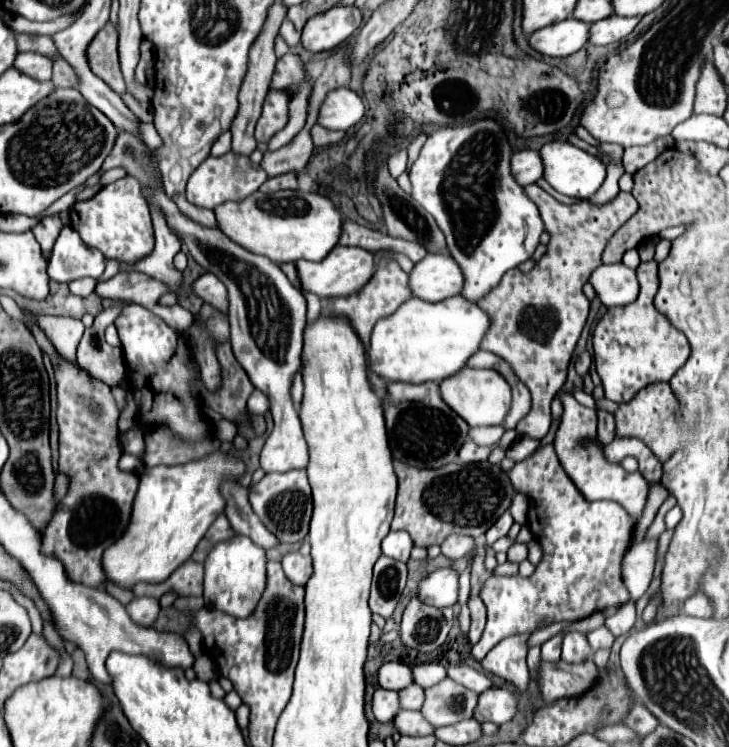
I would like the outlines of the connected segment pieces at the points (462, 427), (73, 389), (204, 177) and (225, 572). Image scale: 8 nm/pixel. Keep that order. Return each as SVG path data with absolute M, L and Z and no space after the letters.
M389 383L387 393L383 411L393 459L419 469L439 469L459 461L459 447L469 437L469 425L447 407L439 393L439 383Z
M59 355L55 369L57 379L57 423L59 423L59 473L69 477L69 491L63 497L61 505L57 505L49 525L43 531L43 551L47 555L55 555L63 561L67 575L83 585L101 587L105 585L107 577L101 565L103 551L115 539L119 539L129 521L133 511L133 501L139 487L139 477L135 473L123 473L117 463L123 455L121 447L121 431L117 427L119 409L111 395L111 389L101 379L93 377L91 373L83 371L79 365L69 363Z
M225 153L221 157L207 157L189 177L187 183L187 199L189 203L205 209L215 209L217 205L225 201L243 201L249 195L253 195L261 183L265 183L267 173L261 169L261 165L255 165L245 155L237 153Z
M233 535L227 541L219 541L205 557L205 605L221 609L235 617L249 617L265 589L265 549L255 545L245 535Z

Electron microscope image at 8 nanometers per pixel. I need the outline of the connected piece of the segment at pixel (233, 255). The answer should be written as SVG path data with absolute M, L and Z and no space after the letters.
M157 193L155 203L165 211L169 225L189 247L195 261L207 271L215 273L229 291L229 321L231 345L239 365L247 371L253 387L261 389L271 401L275 427L261 451L261 469L265 473L285 473L291 469L305 469L309 463L309 449L303 435L299 413L291 403L293 377L301 367L303 329L305 329L305 299L297 287L289 283L285 273L273 261L255 255L217 229L205 229L199 223L183 217L177 205L165 195Z

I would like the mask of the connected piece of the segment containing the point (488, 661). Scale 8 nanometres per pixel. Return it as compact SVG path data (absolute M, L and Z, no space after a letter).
M531 633L513 635L497 643L495 649L487 653L487 657L481 661L483 667L507 681L511 681L521 691L529 685L529 667L527 667L527 641Z

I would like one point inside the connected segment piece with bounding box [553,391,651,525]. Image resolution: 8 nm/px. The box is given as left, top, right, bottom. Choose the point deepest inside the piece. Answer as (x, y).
(596, 478)

